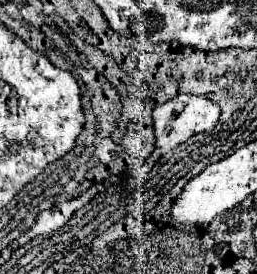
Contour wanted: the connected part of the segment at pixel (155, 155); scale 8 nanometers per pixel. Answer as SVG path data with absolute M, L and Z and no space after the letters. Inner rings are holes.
M178 94L176 98L168 100L166 104L156 106L152 110L156 142L154 142L154 150L152 150L148 160L156 162L162 154L174 150L176 146L186 142L190 136L206 132L206 130L212 130L216 126L216 122L218 122L218 116L220 116L220 108L212 100L202 98L202 96L192 96L192 94Z

